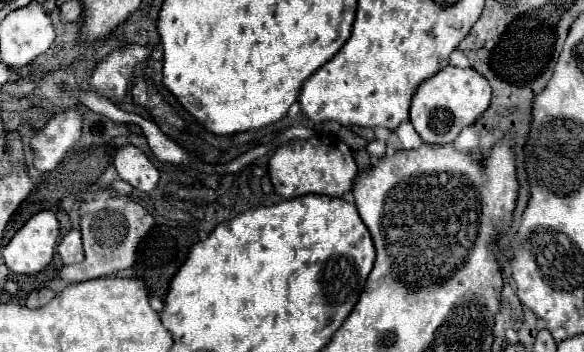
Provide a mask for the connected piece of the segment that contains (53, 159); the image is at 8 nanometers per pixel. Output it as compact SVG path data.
M66 110L66 114L50 118L30 140L30 148L34 152L34 168L38 172L54 170L64 154L80 140L80 136L82 110Z

